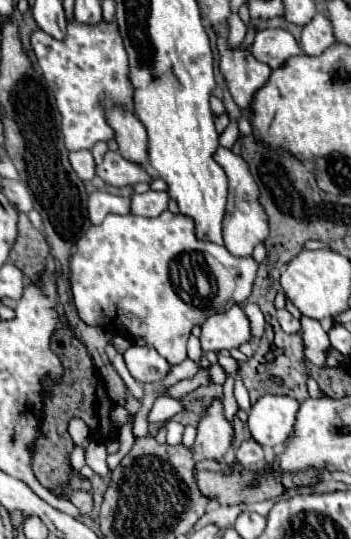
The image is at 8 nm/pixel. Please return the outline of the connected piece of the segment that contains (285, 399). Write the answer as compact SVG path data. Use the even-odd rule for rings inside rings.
M262 395L250 409L248 427L262 447L284 445L296 423L298 401L288 395Z

